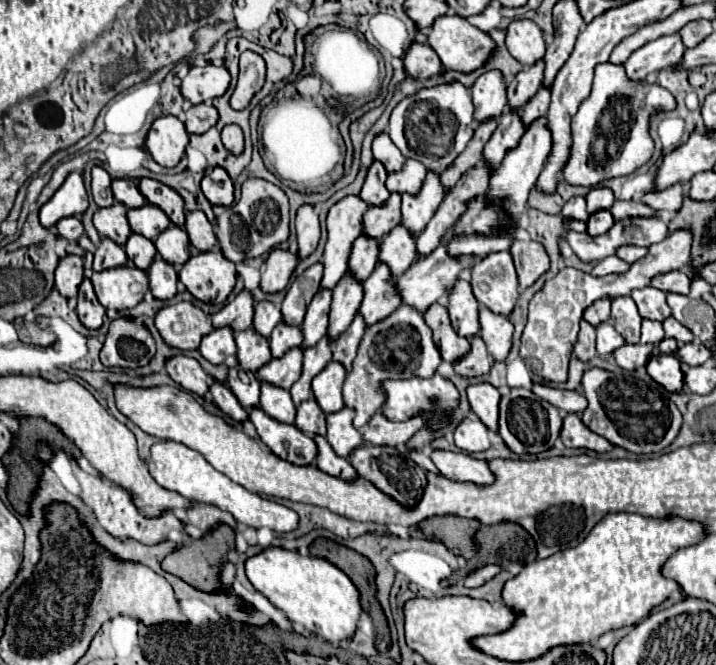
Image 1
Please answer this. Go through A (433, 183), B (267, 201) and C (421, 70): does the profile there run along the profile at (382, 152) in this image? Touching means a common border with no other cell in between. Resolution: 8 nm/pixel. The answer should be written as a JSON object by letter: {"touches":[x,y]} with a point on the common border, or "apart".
{"A":"apart","B":"apart","C":"apart"}

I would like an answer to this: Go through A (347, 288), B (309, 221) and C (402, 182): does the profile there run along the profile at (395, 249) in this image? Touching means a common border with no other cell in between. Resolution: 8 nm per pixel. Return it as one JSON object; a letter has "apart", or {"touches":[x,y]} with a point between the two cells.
{"A":"apart","B":"apart","C":"apart"}

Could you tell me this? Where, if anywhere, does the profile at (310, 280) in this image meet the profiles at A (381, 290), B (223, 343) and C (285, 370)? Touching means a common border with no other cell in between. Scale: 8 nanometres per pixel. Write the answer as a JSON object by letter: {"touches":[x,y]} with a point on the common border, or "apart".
{"A":"apart","B":"apart","C":"apart"}

